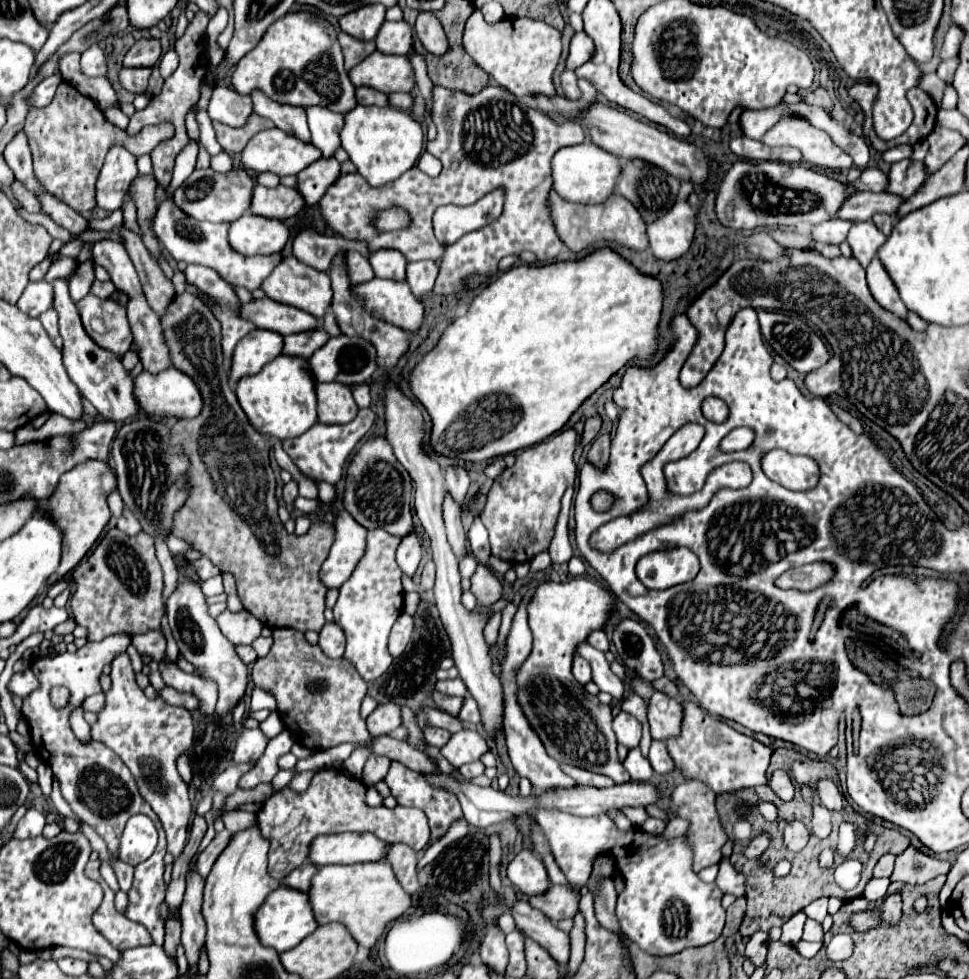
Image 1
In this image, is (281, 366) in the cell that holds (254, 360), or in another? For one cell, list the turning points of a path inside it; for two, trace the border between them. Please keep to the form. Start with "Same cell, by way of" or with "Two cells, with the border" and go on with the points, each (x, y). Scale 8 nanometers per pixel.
Two cells, with the border (234, 385), (245, 376), (257, 375), (265, 367), (265, 364), (268, 364), (281, 354)

